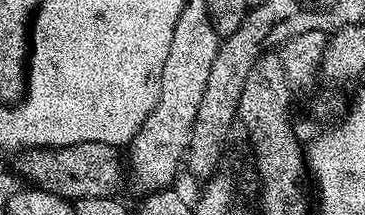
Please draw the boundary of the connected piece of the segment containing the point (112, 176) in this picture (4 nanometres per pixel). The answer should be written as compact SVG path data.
M79 142L78 145L66 144L57 147L31 148L24 156L24 173L41 191L54 193L63 199L103 199L116 193L116 189L124 174L123 160L118 157L119 150L104 142Z

